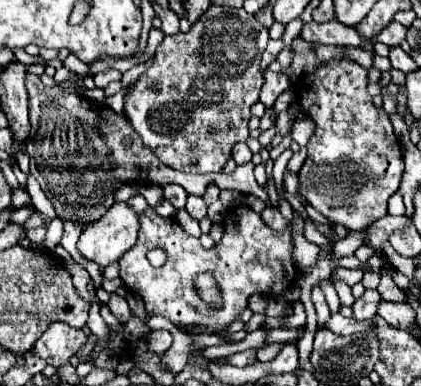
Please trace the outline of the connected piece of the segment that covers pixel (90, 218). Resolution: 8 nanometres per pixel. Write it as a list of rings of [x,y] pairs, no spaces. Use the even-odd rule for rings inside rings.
[[[26,74],[26,90],[30,98],[30,138],[26,150],[30,154],[30,172],[40,182],[46,198],[52,202],[60,220],[72,220],[82,228],[98,222],[114,204],[114,194],[122,184],[180,184],[192,196],[202,196],[206,186],[215,182],[220,189],[254,195],[264,202],[268,193],[254,177],[255,165],[250,161],[237,166],[232,174],[184,174],[164,166],[148,146],[140,140],[126,114],[116,114],[104,102],[88,100],[82,94],[70,94],[60,86],[44,86],[36,74]]]

